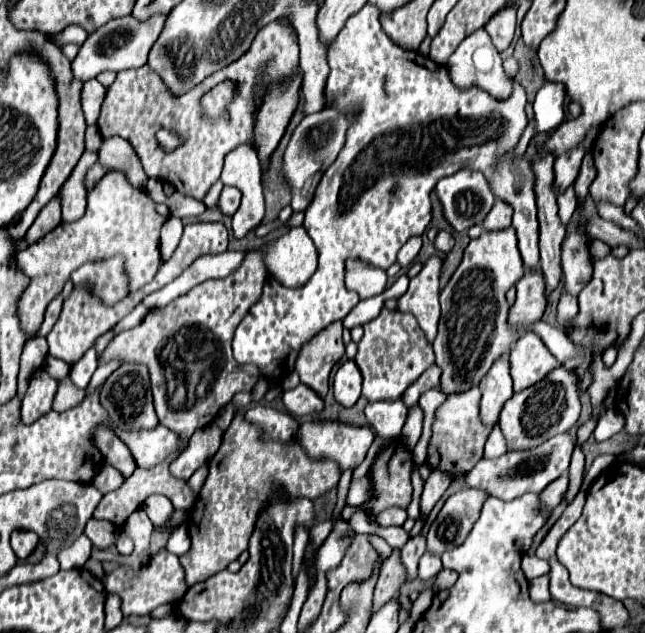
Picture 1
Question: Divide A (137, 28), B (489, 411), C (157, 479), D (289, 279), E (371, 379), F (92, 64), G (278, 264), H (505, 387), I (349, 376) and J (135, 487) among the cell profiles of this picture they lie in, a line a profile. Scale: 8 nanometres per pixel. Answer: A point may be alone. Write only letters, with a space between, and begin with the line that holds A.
A F
B H
C J
D G
E
I

